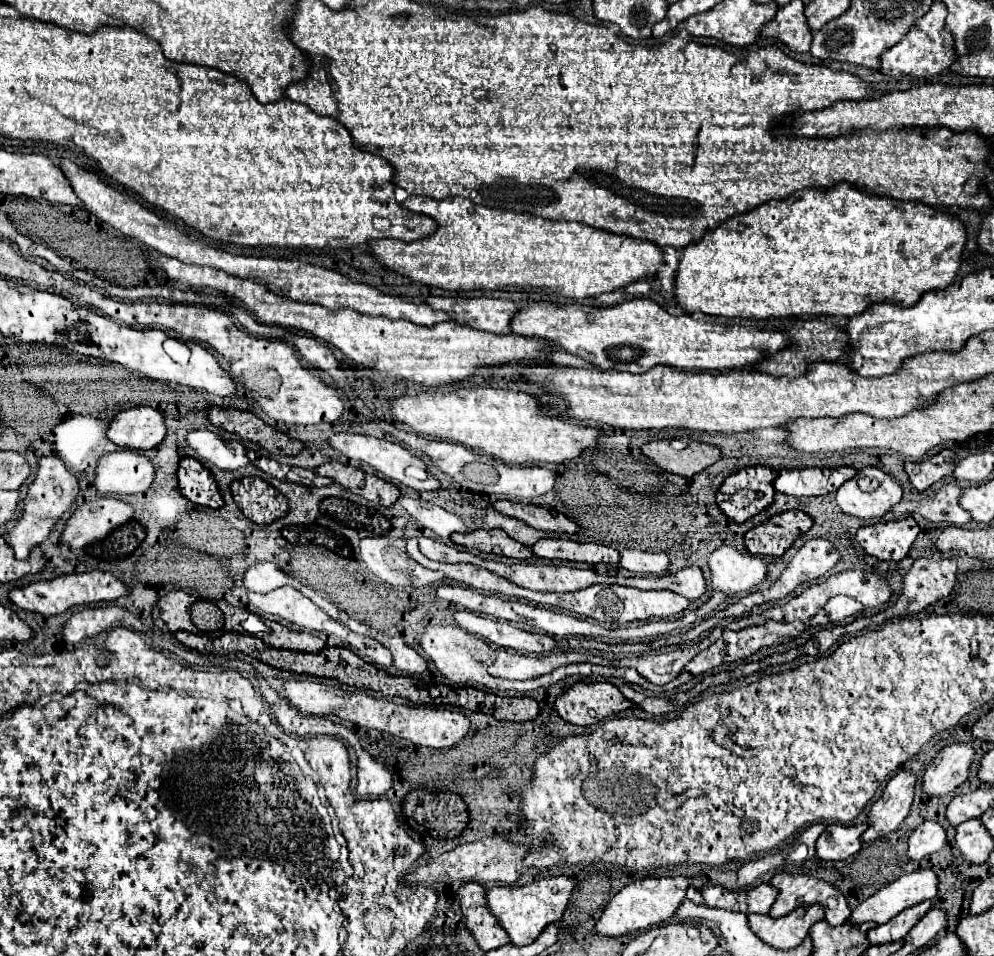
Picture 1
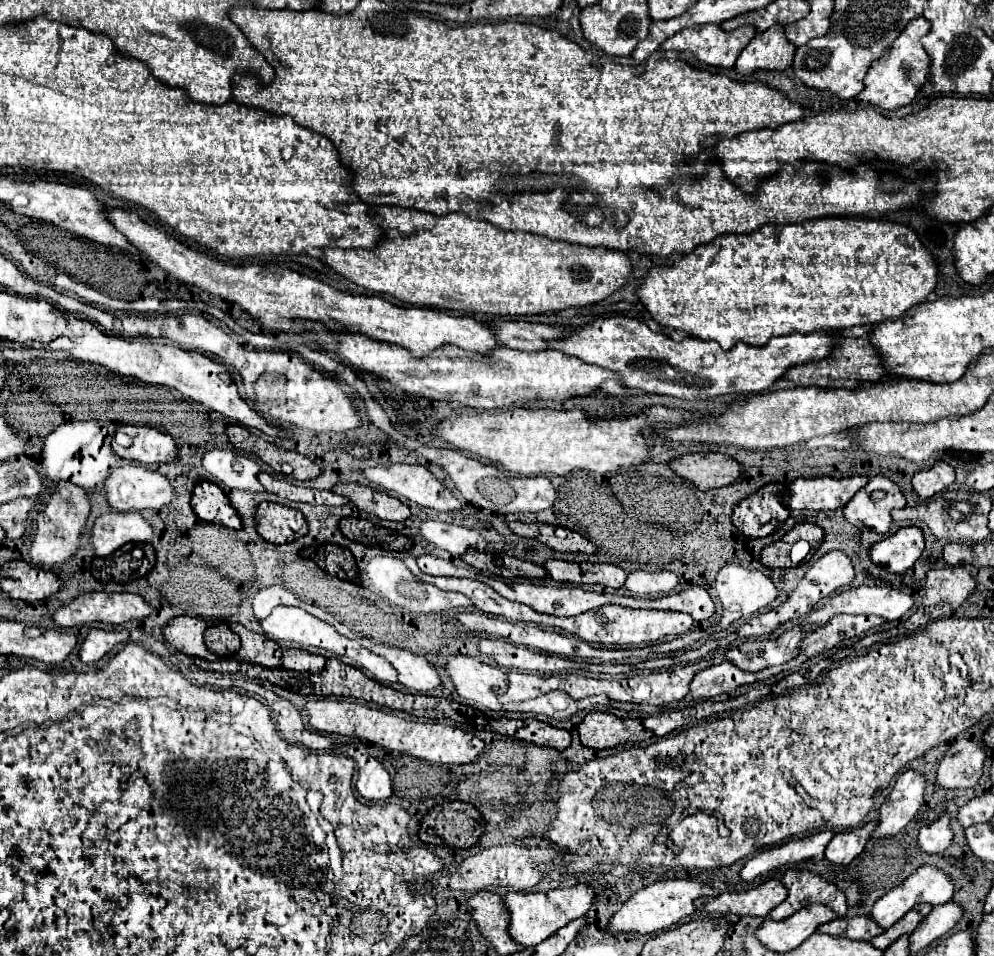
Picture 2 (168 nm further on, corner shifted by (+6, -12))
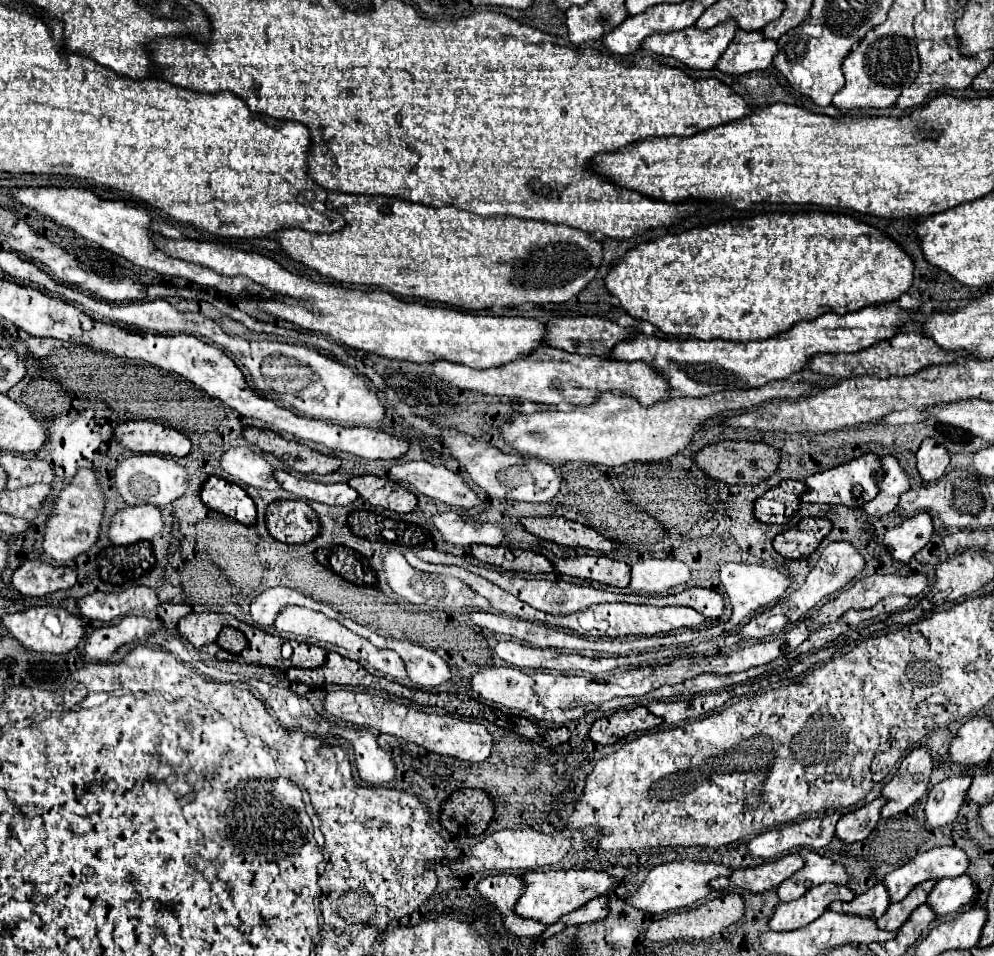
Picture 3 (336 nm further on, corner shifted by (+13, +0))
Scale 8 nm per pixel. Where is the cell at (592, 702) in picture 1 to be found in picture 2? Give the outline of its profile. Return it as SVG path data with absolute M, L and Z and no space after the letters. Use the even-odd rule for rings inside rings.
M588 713L578 727L582 745L590 749L612 749L622 743L638 743L654 733L644 729L642 719L620 719L610 713Z

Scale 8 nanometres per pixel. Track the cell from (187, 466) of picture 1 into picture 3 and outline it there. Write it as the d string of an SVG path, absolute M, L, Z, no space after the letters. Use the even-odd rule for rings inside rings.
M211 475L201 487L201 501L211 511L227 515L243 525L255 525L255 503L239 485L227 479Z

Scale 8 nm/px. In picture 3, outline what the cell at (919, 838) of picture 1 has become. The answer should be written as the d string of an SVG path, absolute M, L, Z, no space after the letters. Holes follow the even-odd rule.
M967 775L949 777L949 779L937 783L927 795L925 823L933 829L953 823L959 813L961 803L967 797L969 785L971 785L971 777L967 777Z

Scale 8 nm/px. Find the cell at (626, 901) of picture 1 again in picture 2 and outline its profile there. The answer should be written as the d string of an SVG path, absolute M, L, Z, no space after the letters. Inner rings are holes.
M668 879L658 881L654 885L648 885L640 889L634 897L630 897L628 903L622 905L622 909L610 919L608 929L610 931L636 931L636 933L658 933L672 925L676 925L680 919L690 917L696 913L694 899L704 895L718 895L718 889L712 889L706 883L692 881L692 879Z

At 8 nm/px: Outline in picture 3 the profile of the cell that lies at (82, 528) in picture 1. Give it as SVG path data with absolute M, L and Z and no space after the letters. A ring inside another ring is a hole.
M137 505L119 509L111 523L107 537L113 545L131 545L153 539L163 527L161 511L153 505Z

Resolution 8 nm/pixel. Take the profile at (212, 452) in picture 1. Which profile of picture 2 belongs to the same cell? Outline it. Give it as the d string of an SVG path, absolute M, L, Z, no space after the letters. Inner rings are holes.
M214 449L204 455L202 465L222 487L258 493L266 491L258 481L260 465L250 457L234 455L228 449Z

